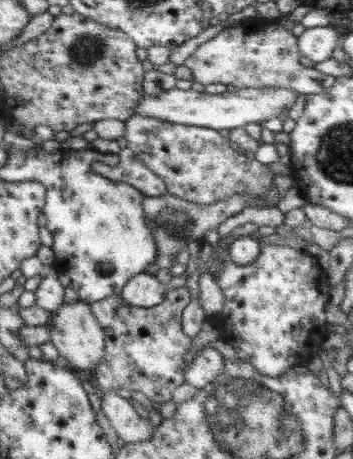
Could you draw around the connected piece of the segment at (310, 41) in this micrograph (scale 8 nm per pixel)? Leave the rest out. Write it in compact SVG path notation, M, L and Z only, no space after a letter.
M314 26L306 28L296 38L299 55L311 60L314 64L331 58L335 50L337 34L330 27Z

